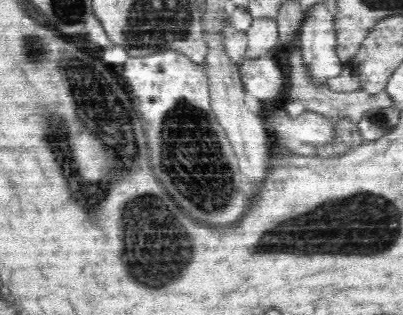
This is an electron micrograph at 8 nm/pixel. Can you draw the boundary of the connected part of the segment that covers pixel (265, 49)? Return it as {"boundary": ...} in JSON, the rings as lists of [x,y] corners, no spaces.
{"boundary":[[[275,18],[253,19],[247,34],[247,52],[243,58],[255,59],[267,56],[278,43],[278,25]]]}

